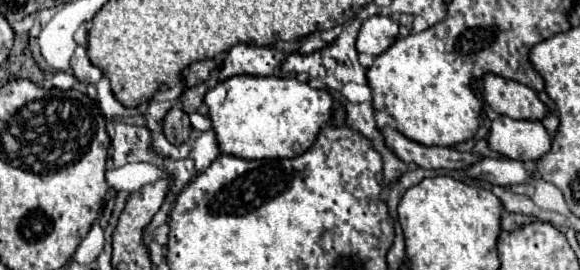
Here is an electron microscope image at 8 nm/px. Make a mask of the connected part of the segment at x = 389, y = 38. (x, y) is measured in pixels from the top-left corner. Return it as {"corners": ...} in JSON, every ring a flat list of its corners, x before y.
{"corners":[[371,16,361,24,357,36,357,50,379,56,399,38,399,22,391,16]]}

